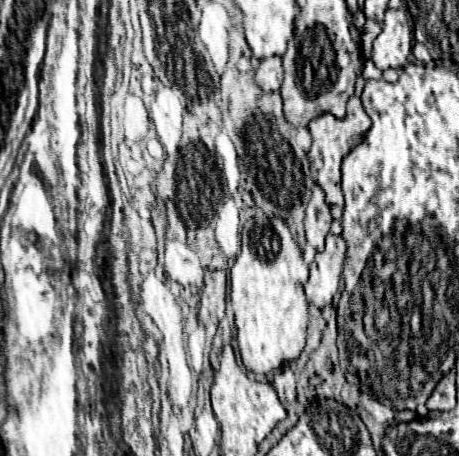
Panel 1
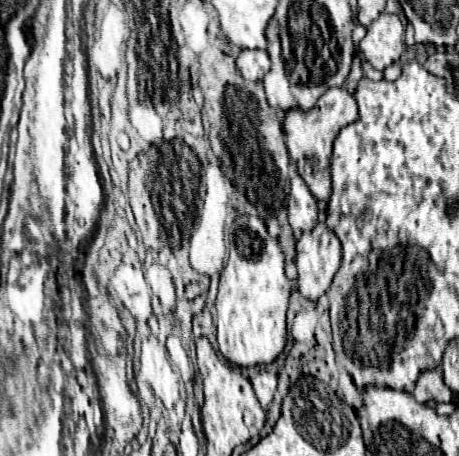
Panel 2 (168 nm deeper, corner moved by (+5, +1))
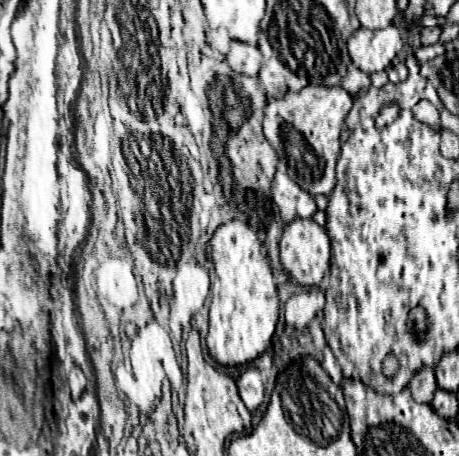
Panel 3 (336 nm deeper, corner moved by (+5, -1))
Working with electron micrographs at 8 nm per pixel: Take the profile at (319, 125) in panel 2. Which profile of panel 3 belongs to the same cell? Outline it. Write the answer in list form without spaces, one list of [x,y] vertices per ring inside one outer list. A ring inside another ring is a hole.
[[[307,85],[299,93],[285,93],[283,99],[265,105],[263,131],[278,155],[287,159],[291,179],[315,195],[331,195],[335,187],[335,161],[341,149],[341,129],[353,107],[353,97],[343,87]]]

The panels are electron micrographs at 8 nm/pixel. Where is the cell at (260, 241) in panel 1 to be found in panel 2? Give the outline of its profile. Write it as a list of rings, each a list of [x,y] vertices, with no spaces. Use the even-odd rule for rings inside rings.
[[[241,215],[227,233],[229,261],[221,271],[217,291],[217,345],[221,355],[241,367],[271,363],[287,343],[285,313],[291,295],[291,281],[285,277],[285,257],[277,243],[267,235],[259,217]]]

